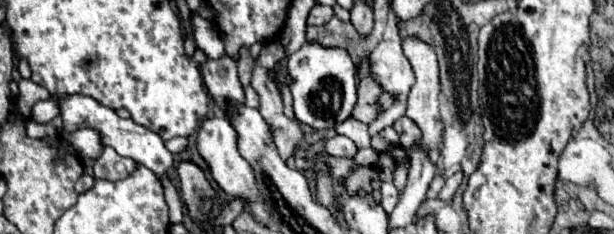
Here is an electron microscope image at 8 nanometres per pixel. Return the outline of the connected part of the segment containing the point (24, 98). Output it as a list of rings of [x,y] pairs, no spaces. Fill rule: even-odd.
[[[20,80],[18,88],[20,88],[18,110],[20,110],[20,114],[22,114],[24,118],[30,118],[30,110],[32,110],[32,106],[34,106],[34,102],[46,100],[46,98],[50,96],[42,86],[34,84],[32,80]]]

